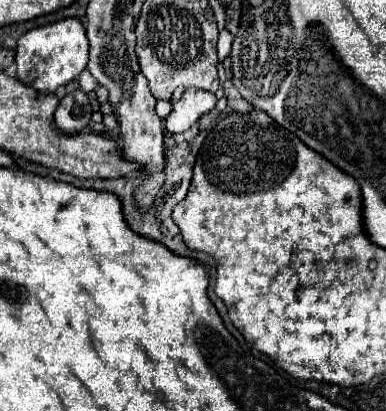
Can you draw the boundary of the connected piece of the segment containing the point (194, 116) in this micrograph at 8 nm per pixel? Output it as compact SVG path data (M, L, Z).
M186 88L182 98L172 104L172 112L166 116L166 130L170 134L186 132L198 118L216 106L216 96L200 88Z

